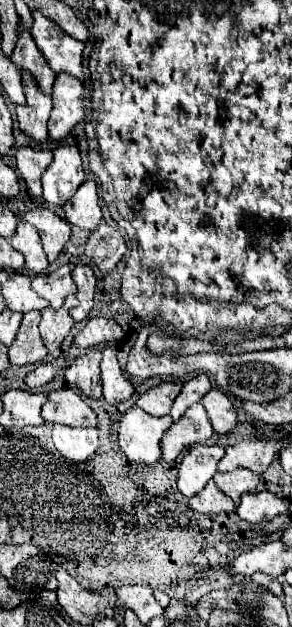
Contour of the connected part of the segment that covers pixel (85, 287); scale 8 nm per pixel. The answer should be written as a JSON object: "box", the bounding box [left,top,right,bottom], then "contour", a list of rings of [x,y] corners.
{"box":[69,266,97,322],"contour":[[[75,266],[73,272],[71,272],[79,292],[77,292],[77,298],[79,298],[79,306],[69,310],[69,314],[81,322],[89,316],[91,308],[93,308],[93,296],[95,296],[95,288],[97,288],[97,278],[95,278],[95,272],[89,268],[89,266]]]}

